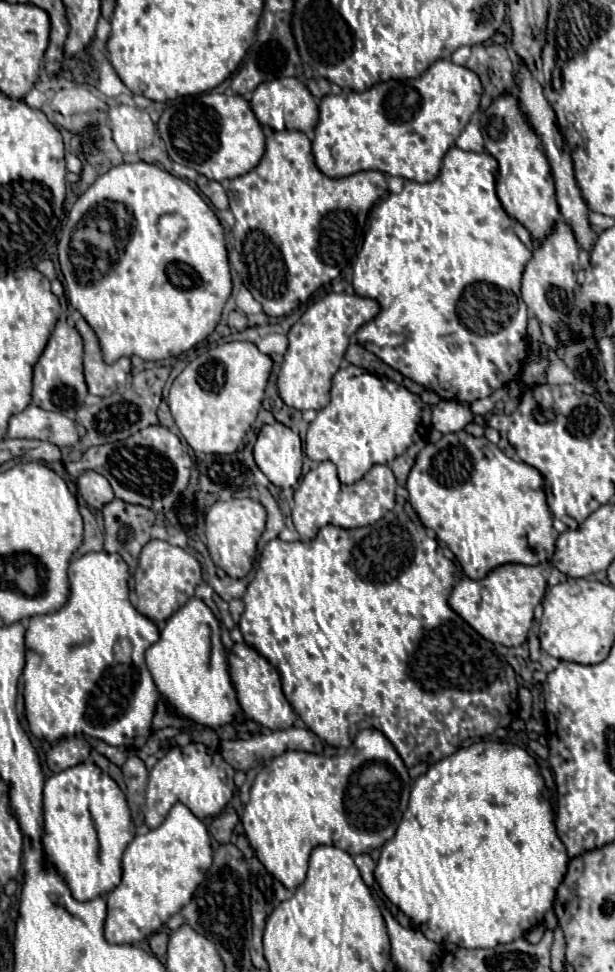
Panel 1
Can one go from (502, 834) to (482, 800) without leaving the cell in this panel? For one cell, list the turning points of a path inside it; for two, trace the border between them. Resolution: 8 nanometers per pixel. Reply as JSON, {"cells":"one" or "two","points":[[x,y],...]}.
{"cells":"one","points":[[491,817]]}

